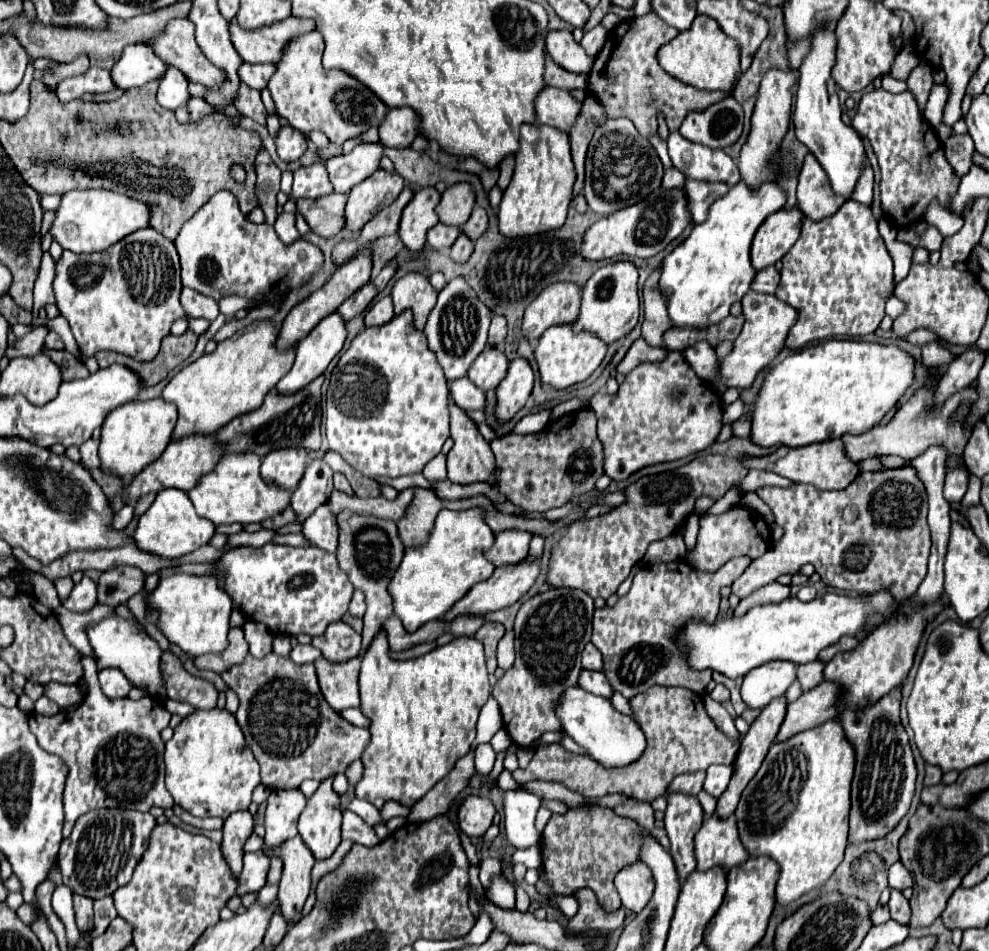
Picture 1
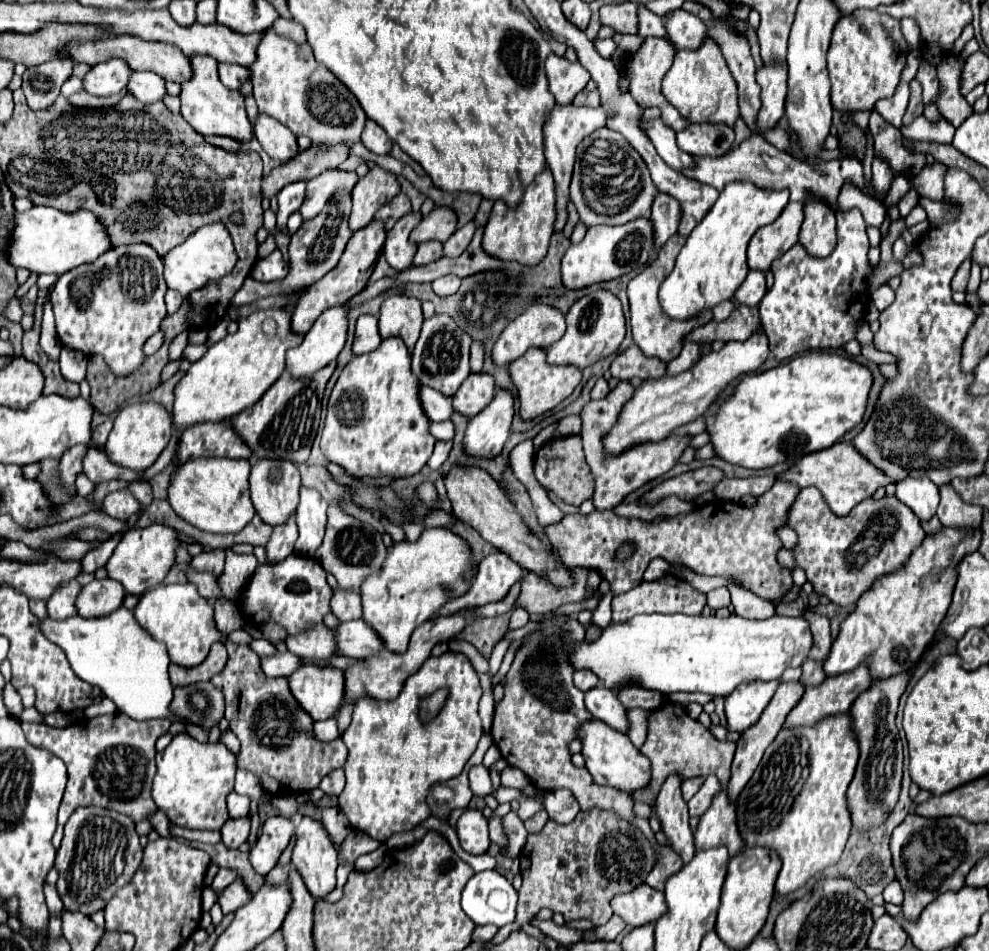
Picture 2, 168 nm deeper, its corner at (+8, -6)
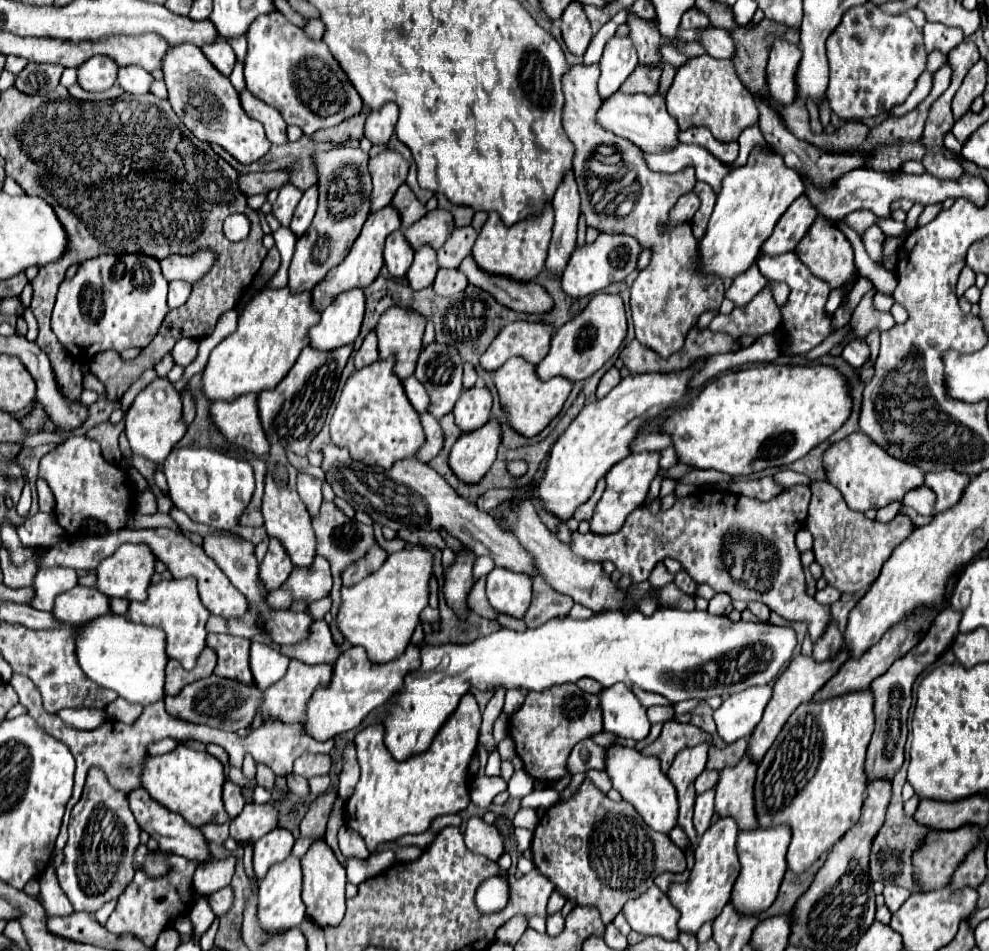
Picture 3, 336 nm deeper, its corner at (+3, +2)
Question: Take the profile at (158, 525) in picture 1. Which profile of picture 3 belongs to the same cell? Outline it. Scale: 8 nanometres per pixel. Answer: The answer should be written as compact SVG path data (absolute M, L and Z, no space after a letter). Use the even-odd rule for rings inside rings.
M123 544L97 566L95 588L109 598L143 602L153 576L155 556L145 544Z

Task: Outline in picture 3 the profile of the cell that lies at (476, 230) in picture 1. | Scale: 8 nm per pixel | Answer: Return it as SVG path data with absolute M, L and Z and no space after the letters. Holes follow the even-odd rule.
M471 226L453 230L453 234L443 244L443 248L437 252L439 268L459 268L459 262L463 262L463 258L471 254L475 238L477 232Z

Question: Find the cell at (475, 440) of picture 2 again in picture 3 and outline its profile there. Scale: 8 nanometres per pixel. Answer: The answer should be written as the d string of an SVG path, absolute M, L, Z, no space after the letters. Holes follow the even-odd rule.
M495 420L481 430L461 434L449 452L451 472L465 484L477 484L491 468L501 444L501 428Z

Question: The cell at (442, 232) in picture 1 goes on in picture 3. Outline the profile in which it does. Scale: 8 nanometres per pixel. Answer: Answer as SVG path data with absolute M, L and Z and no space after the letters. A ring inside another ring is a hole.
M423 246L415 252L415 260L407 272L407 282L413 290L423 290L433 284L437 270L437 252L431 246Z

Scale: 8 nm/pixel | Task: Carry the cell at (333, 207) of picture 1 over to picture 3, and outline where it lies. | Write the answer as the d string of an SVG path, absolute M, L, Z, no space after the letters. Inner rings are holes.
M333 148L329 152L317 152L313 162L317 170L319 206L307 234L303 234L295 246L295 256L289 268L291 292L311 290L317 282L321 282L325 274L349 254L371 212L371 174L367 168L369 154L361 148Z

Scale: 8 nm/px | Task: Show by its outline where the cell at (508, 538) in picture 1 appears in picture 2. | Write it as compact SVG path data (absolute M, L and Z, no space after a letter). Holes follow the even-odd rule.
M488 554L480 566L478 566L478 576L476 582L470 586L470 590L456 598L450 600L438 614L434 616L444 616L454 610L462 610L466 606L484 606L488 602L502 600L510 586L522 576L518 562L514 562L508 554Z

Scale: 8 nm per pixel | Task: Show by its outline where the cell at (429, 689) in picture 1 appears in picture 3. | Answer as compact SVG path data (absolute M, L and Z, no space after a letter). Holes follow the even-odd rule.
M467 694L439 730L431 748L405 762L393 760L385 748L381 724L369 726L355 736L361 780L345 806L345 824L361 834L371 854L375 854L381 844L395 842L405 834L423 834L437 816L459 814L469 806L471 776L467 770L477 750L479 726L479 706L473 694Z

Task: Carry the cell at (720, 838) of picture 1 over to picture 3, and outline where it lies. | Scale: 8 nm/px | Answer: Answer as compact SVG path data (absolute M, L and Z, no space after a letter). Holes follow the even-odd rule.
M745 754L737 766L727 766L721 770L717 784L715 810L721 818L733 816L739 824L739 830L751 830L759 826L755 822L755 800L751 794L755 786L755 770L757 762Z

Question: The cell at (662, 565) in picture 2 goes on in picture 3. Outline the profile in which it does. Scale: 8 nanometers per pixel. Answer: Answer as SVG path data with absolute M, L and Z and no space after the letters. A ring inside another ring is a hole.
M657 564L655 566L655 570L651 572L651 578L649 578L649 584L655 588L655 590L659 590L659 588L663 588L663 586L667 586L667 584L671 584L673 582L673 574L669 574L667 572L667 568L663 566L663 564Z

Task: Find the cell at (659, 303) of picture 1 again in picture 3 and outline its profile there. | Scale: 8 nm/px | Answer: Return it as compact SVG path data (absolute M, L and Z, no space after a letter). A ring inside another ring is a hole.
M597 64L571 66L571 70L563 76L563 130L577 150L573 174L581 196L581 212L587 226L607 234L631 234L637 238L641 250L651 250L649 266L639 272L631 286L629 304L637 340L663 358L669 358L673 352L681 350L689 328L697 324L699 316L709 310L719 310L725 298L721 278L703 278L703 274L695 274L695 250L699 248L699 240L693 236L691 226L669 226L669 210L683 194L691 192L697 182L695 170L685 168L677 174L651 172L635 144L603 130L595 116L601 106L597 78ZM599 148L611 148L619 158L617 166L609 166L611 162L599 160ZM599 166L605 166L605 170L599 170Z

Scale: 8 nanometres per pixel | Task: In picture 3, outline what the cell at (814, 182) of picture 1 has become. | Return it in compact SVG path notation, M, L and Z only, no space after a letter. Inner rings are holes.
M819 216L793 252L811 270L811 274L815 274L817 278L823 278L823 282L827 282L831 286L831 290L843 288L843 292L845 292L843 302L847 300L847 296L849 296L849 292L857 280L857 274L855 274L853 248L849 244L849 240L843 236L843 232L839 232L835 226L831 226L831 222L827 218Z

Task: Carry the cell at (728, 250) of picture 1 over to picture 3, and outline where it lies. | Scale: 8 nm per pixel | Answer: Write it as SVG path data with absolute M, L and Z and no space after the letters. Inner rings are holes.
M771 146L755 148L749 160L741 168L733 168L723 178L721 192L717 194L715 210L709 220L707 234L701 240L701 272L715 274L719 278L737 278L743 274L759 254L761 244L773 234L773 228L791 202L805 194L801 176L787 168L783 158L773 152Z

